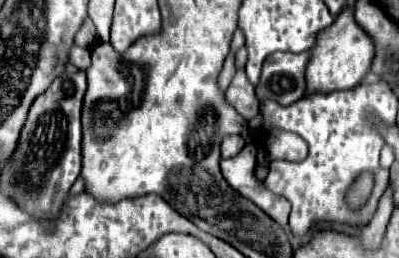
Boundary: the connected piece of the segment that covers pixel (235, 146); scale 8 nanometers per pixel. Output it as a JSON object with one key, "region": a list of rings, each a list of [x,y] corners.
{"region":[[[227,135],[227,137],[223,137],[223,141],[221,141],[221,157],[223,157],[223,159],[233,157],[233,155],[237,155],[243,147],[245,147],[245,139],[243,139],[241,135]]]}

